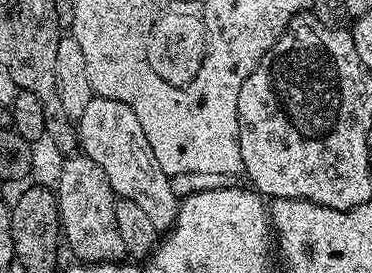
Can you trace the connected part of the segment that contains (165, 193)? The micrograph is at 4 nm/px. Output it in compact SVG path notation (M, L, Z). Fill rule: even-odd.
M95 97L88 101L84 113L80 113L76 130L81 154L104 169L104 177L108 177L115 196L140 205L159 232L169 232L178 216L180 199L173 193L171 176L160 169L160 161L156 161L156 153L152 153L152 145L148 145L148 137L144 137L144 128L136 113L120 101Z

